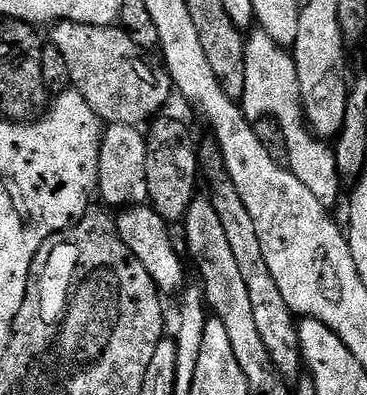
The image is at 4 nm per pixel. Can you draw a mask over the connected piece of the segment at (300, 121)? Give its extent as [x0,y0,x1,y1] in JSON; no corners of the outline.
[240,30,342,207]

